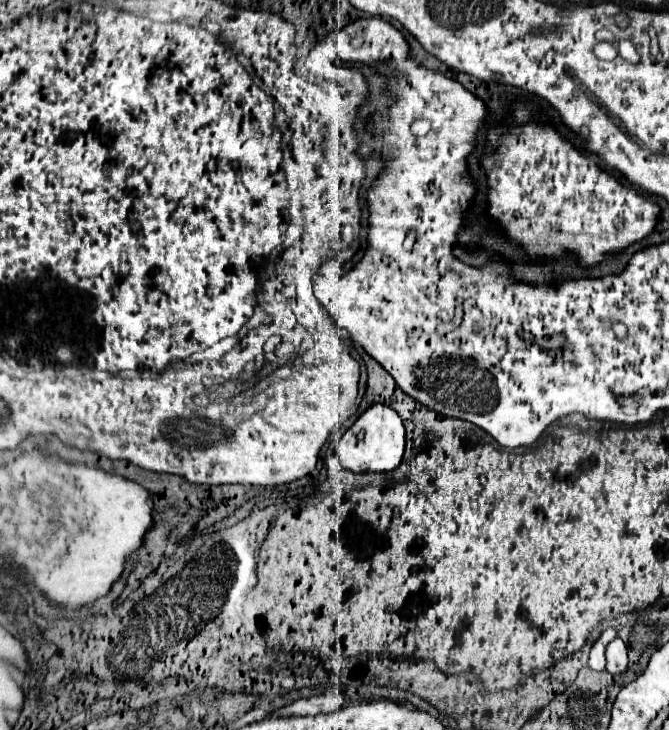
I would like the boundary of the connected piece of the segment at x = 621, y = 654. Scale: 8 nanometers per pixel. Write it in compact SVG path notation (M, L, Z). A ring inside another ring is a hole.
M614 637L606 645L606 671L612 675L620 675L628 667L628 655L626 655L626 645L622 643L620 637Z

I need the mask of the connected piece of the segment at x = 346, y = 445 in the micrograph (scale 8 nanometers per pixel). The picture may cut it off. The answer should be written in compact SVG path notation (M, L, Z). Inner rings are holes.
M376 403L370 409L366 409L354 425L342 435L336 457L340 459L340 465L352 473L386 473L394 471L404 455L404 423L400 415L390 409L388 405Z

